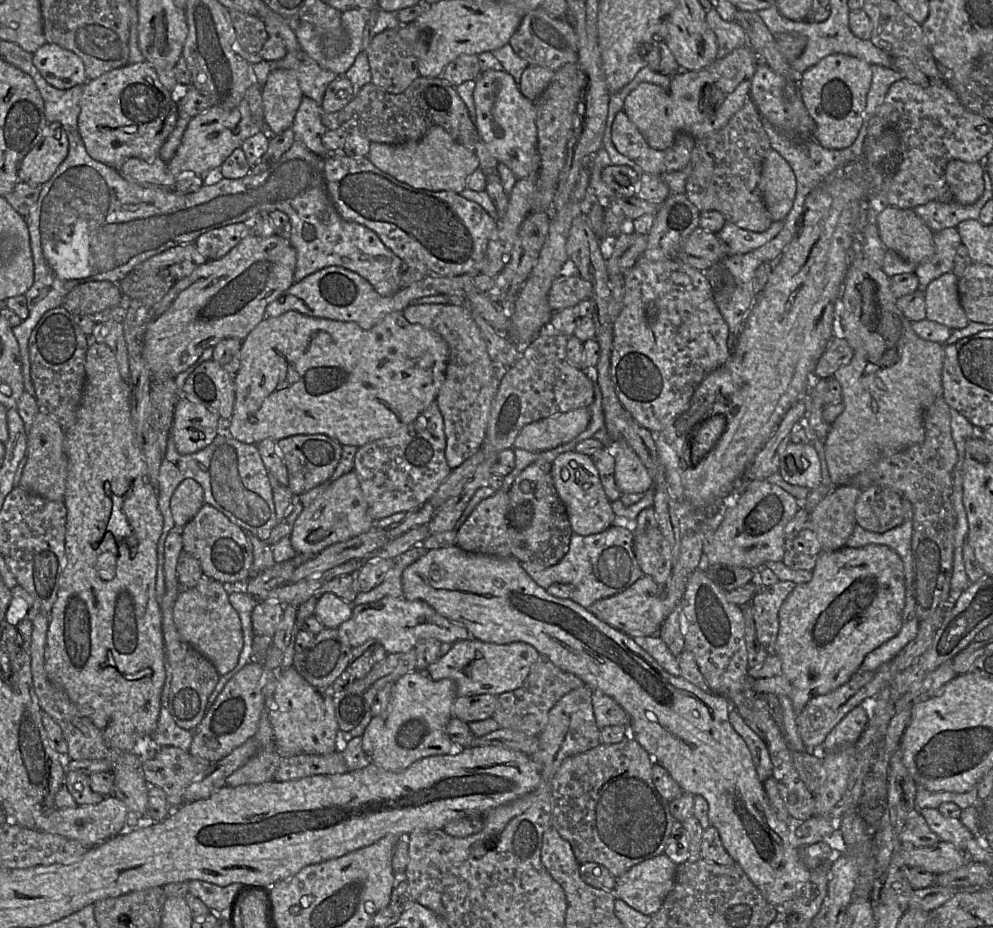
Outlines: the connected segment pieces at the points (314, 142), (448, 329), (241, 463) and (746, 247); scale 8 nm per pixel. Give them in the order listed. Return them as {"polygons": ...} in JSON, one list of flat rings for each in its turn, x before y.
{"polygons":[[[303,97,297,110,292,131,295,140,302,141,314,154,327,158,342,152,330,152,322,143,322,136,328,129,321,121,321,107,312,99]],[[463,303,410,304,402,314,410,323,420,324,438,333,449,346,445,380,436,402,444,421,445,457,448,466,453,470,481,448,492,403,507,367,497,367,491,360,480,329,467,305]],[[227,422,221,424,216,438,210,445,192,454,180,454,170,436,159,469,156,486,158,504,163,515,163,531,157,544,156,597,159,603,166,592,164,543,171,529,175,527,170,501,175,489,185,479,193,479,202,487,205,504,213,506,233,524,239,526,246,533,258,537,263,542,266,542,277,524,273,489,257,445,247,444,235,439]],[[784,220,774,221,763,232,754,232,738,227,732,222,715,233,728,247,728,255,745,254,772,240,783,228]]]}

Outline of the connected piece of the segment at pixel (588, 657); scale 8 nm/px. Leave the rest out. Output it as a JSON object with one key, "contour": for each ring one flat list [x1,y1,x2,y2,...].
{"contour":[[460,547,439,548,430,550,426,555,420,557,410,564,402,573,402,588,404,598,410,601,422,600,433,607,440,615,450,621,464,626,470,636,477,640,493,644,509,644,513,642,524,642,534,647,540,655,546,656,559,669,571,673,580,678,585,685,593,690,598,690,613,698,628,714,630,718,629,735,653,758,654,762,665,768,671,777,679,784,682,791,693,796,700,795,708,803,708,817,710,824,714,826,720,835,720,839,726,851,733,858,735,863,741,866,753,884,760,890,763,897,769,904,778,907,791,900,810,881,811,870,805,866,801,859,801,848,796,847,794,826,796,822,781,820,770,804,763,783,759,780,751,753,741,738,734,730,729,721,730,702,723,696,712,692,704,692,681,676,676,677,665,671,644,649,636,644,633,639,598,620,587,609,578,605,570,599,559,599,549,595,545,589,538,586,521,568,521,563,514,557,499,558,496,556,469,553]]}

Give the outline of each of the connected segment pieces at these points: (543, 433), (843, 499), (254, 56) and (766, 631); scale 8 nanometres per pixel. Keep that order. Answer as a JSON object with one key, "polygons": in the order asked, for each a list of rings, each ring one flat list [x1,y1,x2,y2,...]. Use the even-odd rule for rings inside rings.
{"polygons":[[[579,408,530,423,516,437,514,448,529,452,554,449,575,439,590,420,588,408]],[[850,485,835,486,810,514,812,530,822,551,832,552,847,546,857,524,855,504,861,491]],[[229,10,229,12,240,55,250,65,261,62,263,60,261,49,269,38,265,23,254,15,236,10]],[[778,581,768,587,762,587,751,600,756,636,769,655,775,653,780,607,795,586,792,581]]]}

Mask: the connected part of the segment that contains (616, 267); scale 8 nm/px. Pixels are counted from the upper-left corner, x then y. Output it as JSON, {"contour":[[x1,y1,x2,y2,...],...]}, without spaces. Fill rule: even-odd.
{"contour":[[623,232,612,241,612,254,605,261,609,276,624,273,631,268,647,247,645,234]]}

